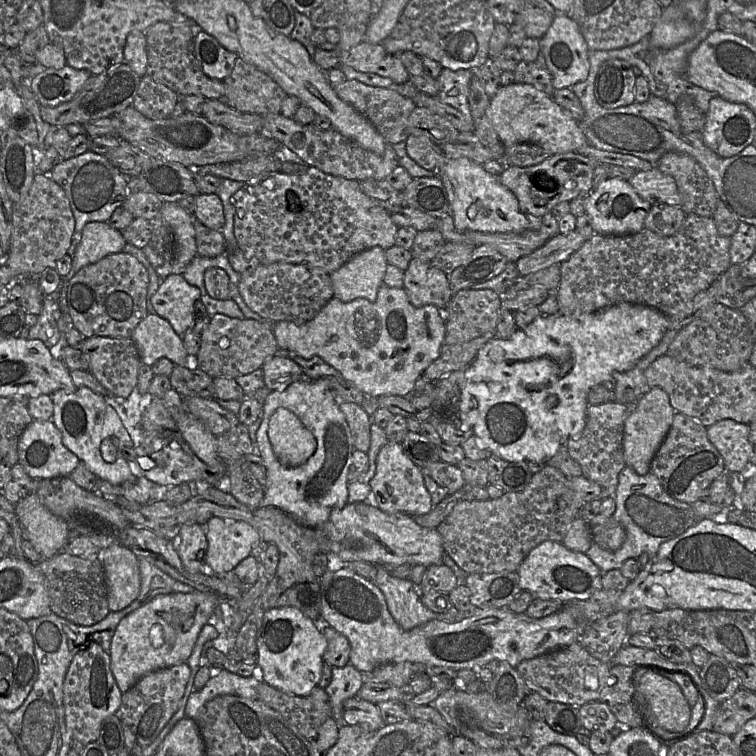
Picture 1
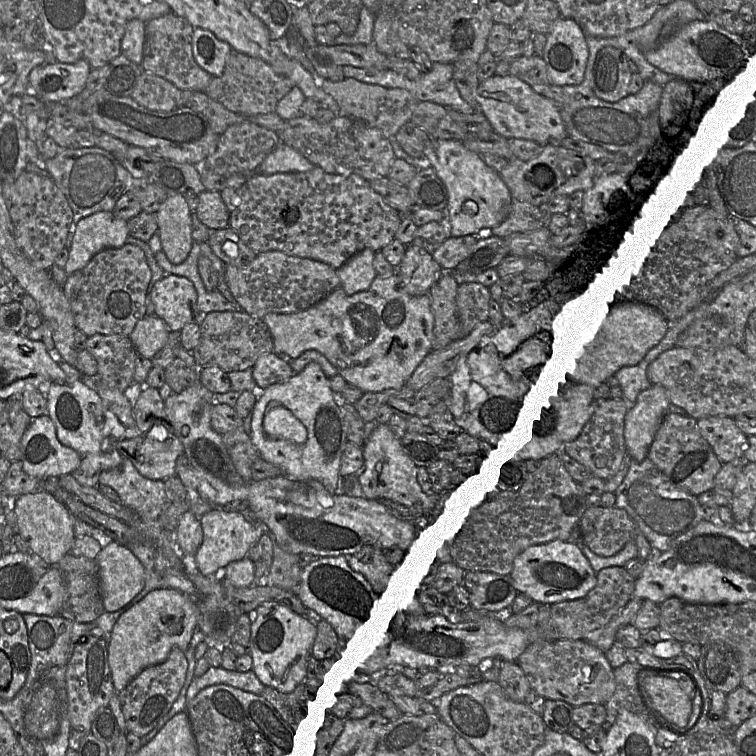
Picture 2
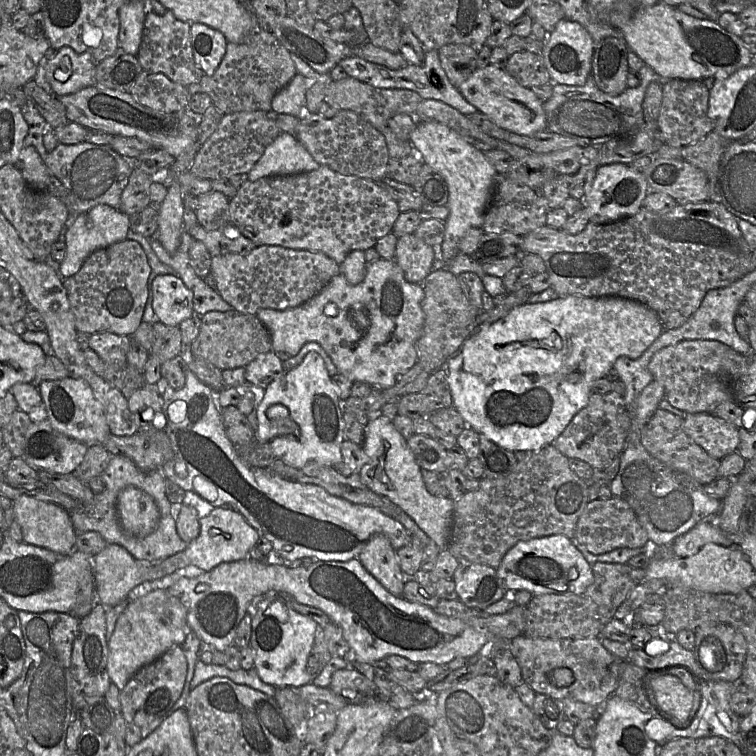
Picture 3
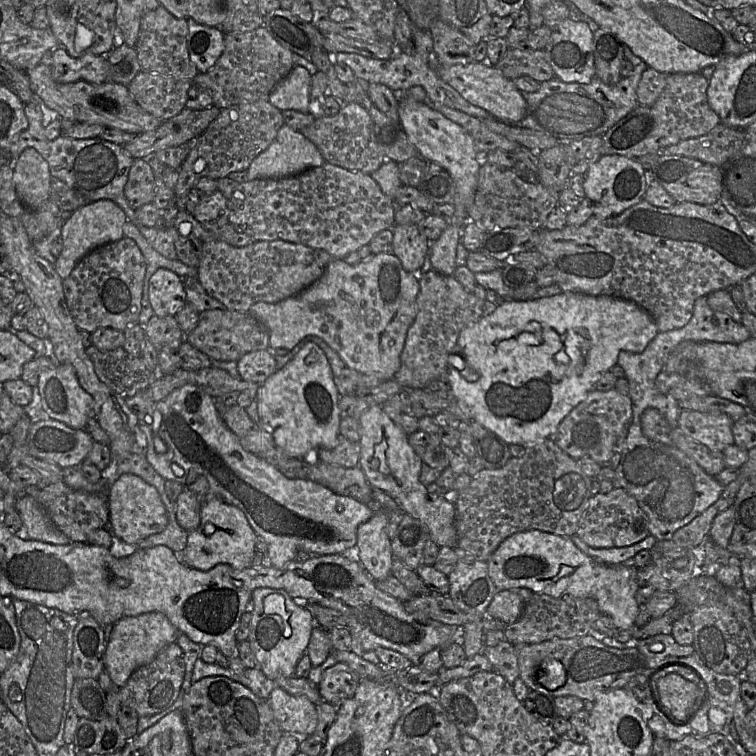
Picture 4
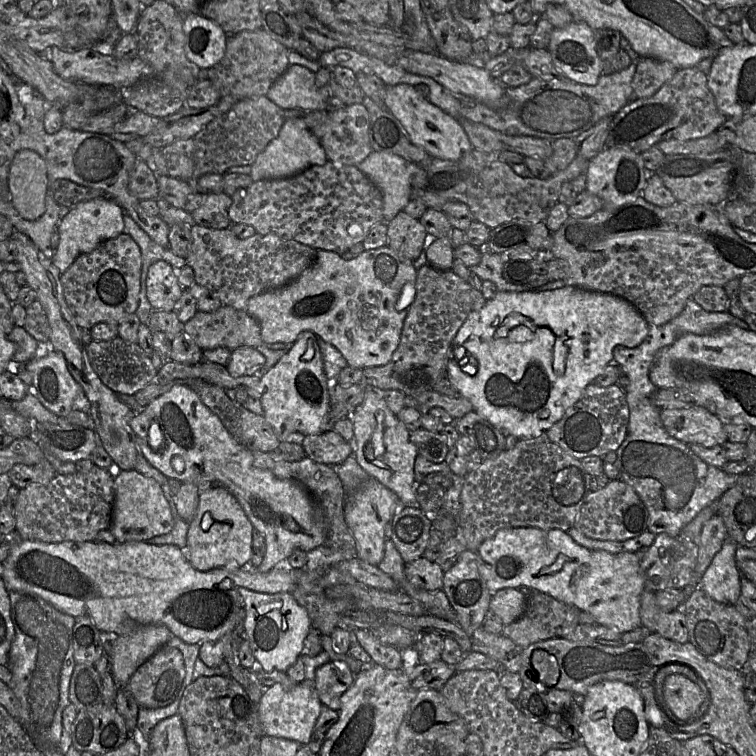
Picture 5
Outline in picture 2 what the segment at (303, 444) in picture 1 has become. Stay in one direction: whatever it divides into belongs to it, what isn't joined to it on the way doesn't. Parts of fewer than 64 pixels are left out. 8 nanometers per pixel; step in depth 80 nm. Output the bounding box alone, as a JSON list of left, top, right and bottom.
[265,407,308,444]

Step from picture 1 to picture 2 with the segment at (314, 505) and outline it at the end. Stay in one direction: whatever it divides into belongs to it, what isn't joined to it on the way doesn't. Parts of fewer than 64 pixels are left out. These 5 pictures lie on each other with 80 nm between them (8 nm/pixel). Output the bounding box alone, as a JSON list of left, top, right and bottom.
[252,362,348,494]

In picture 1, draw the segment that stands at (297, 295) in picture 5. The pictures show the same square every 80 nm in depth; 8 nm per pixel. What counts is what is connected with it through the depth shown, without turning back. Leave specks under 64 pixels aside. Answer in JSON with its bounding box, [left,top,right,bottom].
[272,284,446,397]

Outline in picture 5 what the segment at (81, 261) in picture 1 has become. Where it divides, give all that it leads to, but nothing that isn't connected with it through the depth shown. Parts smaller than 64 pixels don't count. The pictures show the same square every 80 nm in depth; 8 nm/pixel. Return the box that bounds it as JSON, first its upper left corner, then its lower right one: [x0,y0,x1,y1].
[51,198,123,273]

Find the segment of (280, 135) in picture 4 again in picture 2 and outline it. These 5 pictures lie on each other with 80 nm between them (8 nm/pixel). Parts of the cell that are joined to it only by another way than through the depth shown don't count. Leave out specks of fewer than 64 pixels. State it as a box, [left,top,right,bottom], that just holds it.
[256,142,315,173]

